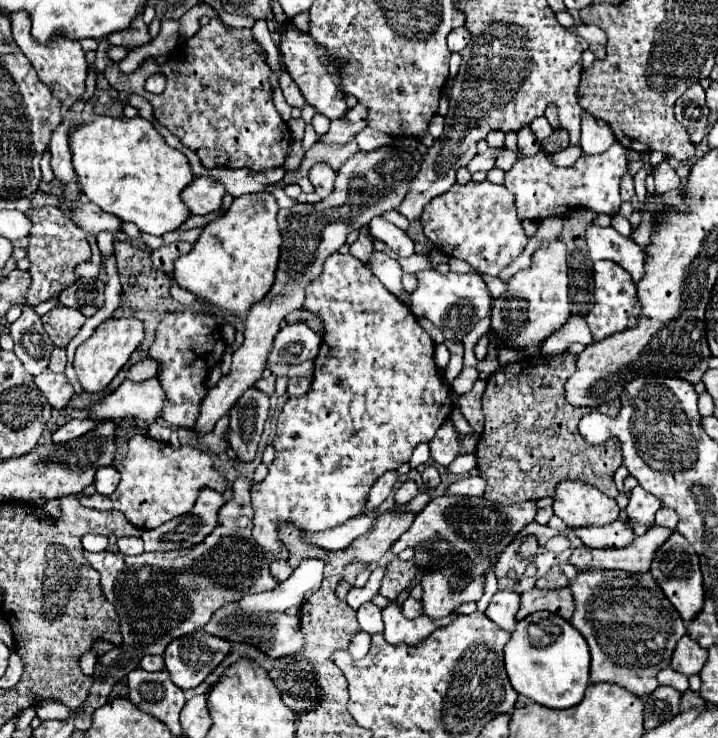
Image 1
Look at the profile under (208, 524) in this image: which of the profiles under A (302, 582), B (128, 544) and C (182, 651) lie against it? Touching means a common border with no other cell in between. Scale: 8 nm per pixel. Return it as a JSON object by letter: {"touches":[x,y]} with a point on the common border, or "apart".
{"A":"apart","B":{"touches":[143,543]},"C":"apart"}

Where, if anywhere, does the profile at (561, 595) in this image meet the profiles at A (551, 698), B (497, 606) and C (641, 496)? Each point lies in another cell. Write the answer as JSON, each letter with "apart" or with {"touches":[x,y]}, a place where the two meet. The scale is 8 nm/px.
{"A":{"touches":[546,610]},"B":{"touches":[519,608]},"C":"apart"}

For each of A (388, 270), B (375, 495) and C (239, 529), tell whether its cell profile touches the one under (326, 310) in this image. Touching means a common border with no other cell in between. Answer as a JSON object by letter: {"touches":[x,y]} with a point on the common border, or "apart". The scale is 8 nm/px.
{"A":{"touches":[382,283]},"B":{"touches":[374,483]},"C":{"touches":[252,520]}}

